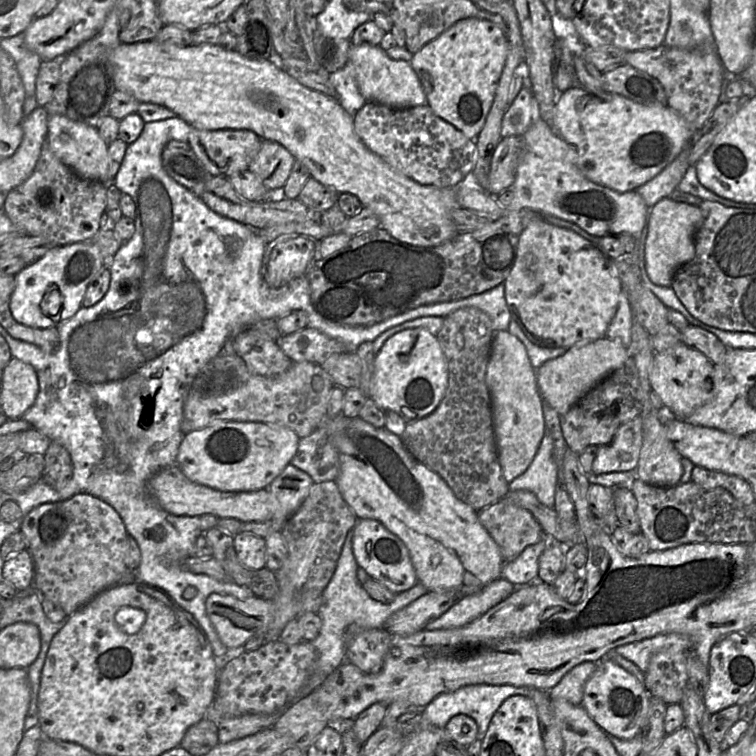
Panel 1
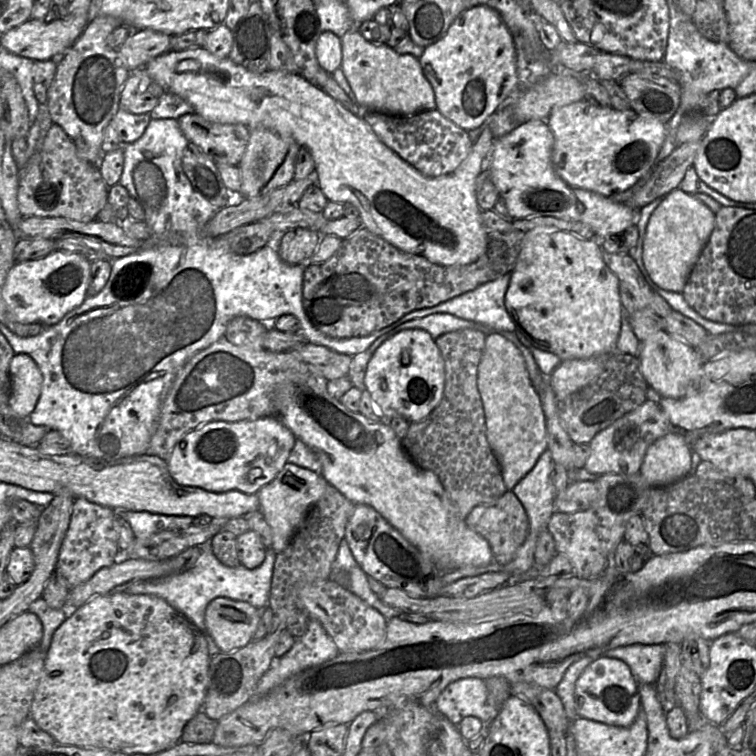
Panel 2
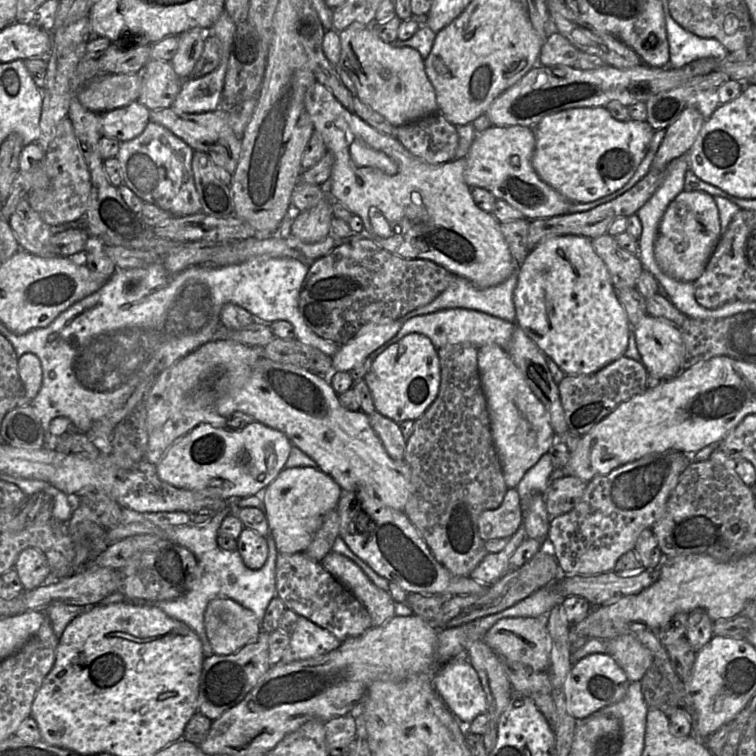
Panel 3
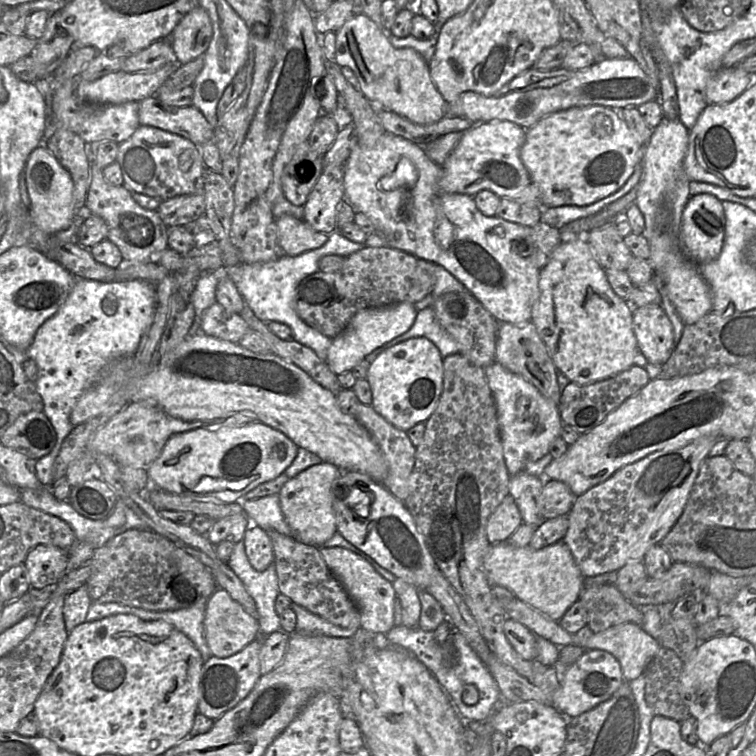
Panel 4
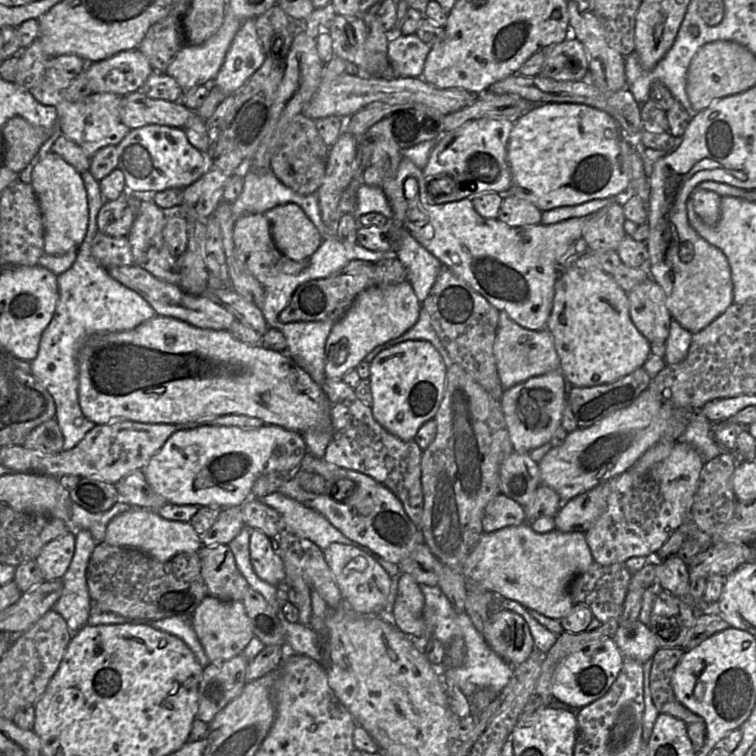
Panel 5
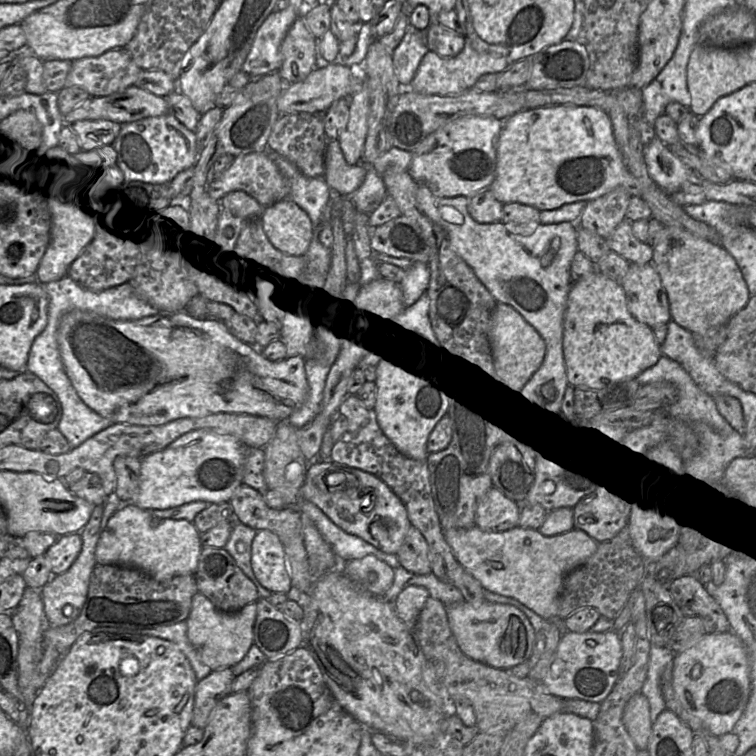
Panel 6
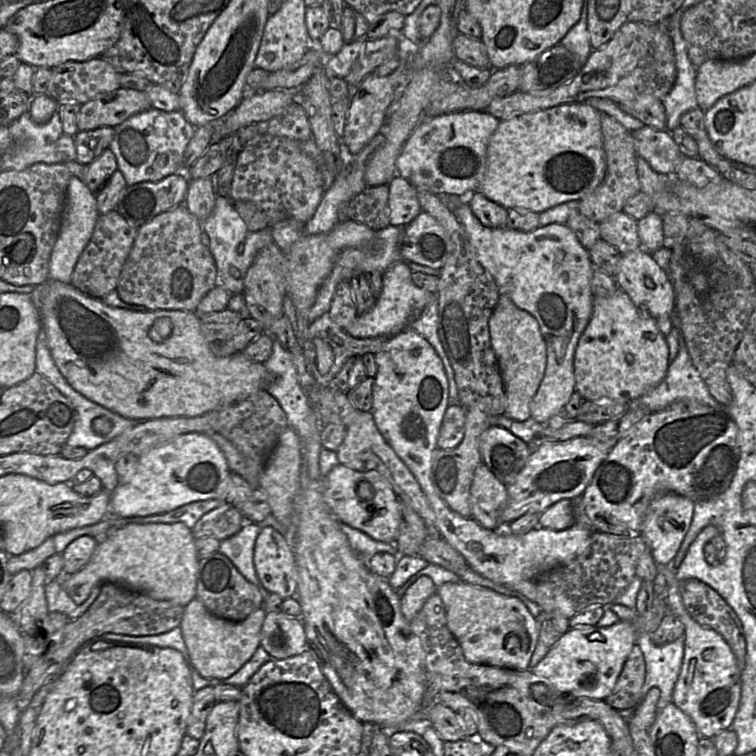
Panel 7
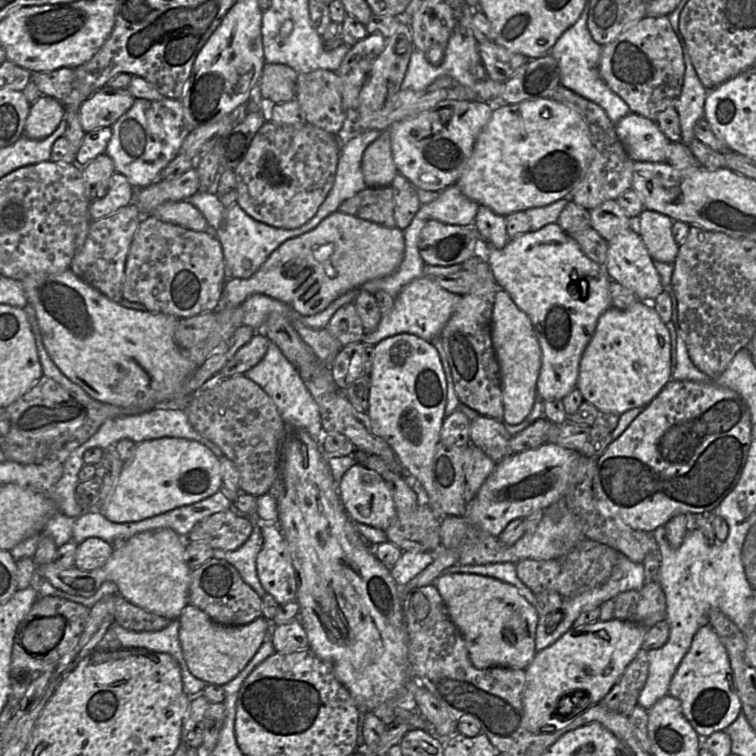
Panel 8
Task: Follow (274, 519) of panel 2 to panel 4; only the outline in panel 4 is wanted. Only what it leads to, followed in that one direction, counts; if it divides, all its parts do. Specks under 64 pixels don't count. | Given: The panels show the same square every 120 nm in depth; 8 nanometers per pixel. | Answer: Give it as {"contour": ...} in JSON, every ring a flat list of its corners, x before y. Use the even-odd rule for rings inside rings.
{"contour":[[322,462,290,478,278,493,284,520,292,531,292,537,299,542,321,548,337,532,332,508,332,485,341,471,332,464]]}

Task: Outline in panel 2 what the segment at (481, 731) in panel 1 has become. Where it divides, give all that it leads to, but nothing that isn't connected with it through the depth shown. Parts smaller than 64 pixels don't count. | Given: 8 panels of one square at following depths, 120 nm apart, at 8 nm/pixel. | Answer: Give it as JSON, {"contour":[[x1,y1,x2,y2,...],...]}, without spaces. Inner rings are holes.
{"contour":[[477,677,450,683,439,695,434,707,457,726,465,717,479,718,485,725,486,738,489,725,498,715,498,711,489,704,486,681]]}

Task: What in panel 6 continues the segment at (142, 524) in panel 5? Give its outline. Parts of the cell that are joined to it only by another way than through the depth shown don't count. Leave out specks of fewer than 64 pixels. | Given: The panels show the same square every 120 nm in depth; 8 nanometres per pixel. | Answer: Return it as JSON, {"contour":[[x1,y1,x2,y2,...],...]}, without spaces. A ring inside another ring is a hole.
{"contour":[[125,503,102,531,96,546,97,564,114,564,138,569,157,581,195,574,202,550,201,534,187,520,162,519,151,511]]}

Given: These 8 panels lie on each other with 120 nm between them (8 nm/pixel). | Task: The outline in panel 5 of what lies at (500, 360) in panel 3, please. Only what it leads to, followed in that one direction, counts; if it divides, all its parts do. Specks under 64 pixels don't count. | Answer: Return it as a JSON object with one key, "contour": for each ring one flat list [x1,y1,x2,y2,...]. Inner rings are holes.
{"contour":[[560,370,531,377,503,391,499,400,508,429,513,451,529,453,532,449,550,442,562,424,565,407,565,380]]}

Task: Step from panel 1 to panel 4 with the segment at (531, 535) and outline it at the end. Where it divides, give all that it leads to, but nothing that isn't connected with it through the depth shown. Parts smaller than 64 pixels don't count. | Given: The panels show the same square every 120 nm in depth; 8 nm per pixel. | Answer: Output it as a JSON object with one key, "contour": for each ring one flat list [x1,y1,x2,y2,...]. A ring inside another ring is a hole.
{"contour":[[507,495,489,516,486,535,490,544,508,541,521,525,519,509,511,495]]}

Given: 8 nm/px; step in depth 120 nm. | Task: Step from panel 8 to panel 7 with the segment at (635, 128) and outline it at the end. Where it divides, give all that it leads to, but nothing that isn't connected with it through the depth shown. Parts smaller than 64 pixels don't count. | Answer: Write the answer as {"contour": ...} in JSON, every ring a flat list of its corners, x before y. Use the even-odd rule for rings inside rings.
{"contour":[[648,125,630,131,637,155,643,157,657,173,676,173,683,155,667,130,657,130]]}

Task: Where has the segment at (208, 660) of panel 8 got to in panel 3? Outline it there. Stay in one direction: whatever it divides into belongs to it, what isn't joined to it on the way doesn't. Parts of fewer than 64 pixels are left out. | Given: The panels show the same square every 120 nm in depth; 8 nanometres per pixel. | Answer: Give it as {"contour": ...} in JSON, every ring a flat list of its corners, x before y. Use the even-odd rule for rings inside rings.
{"contour":[[220,597,209,601,204,613,204,627,213,654,230,655,253,642,261,632,261,622,238,602]]}

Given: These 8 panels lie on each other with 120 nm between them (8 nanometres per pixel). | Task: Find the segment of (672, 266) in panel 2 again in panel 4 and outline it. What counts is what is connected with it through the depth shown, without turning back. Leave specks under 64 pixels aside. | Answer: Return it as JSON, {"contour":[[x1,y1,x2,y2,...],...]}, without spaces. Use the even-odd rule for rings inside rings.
{"contour":[[709,193,690,196,682,213,679,238,685,256,696,265,716,259,725,237,725,214,721,200]]}

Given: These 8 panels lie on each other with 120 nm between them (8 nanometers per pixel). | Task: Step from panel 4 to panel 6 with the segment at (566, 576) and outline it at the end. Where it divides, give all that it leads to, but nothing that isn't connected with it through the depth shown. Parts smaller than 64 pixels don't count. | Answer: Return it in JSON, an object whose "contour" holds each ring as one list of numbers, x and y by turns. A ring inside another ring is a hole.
{"contour":[[473,524,468,528,443,529,443,534,457,561,484,588,517,599,544,619,557,616,564,577,587,561,598,545,589,534,575,527,561,534,545,535,529,527,485,531]]}

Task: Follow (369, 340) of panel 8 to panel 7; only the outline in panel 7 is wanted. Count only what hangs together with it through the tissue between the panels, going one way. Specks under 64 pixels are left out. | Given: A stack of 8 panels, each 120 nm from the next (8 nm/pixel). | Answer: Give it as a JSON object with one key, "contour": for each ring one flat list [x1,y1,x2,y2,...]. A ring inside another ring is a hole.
{"contour":[[405,261,392,264,382,273,383,287,374,306,368,311,358,314,345,331,356,338,371,338,376,336,391,337,408,328,409,324,436,295,416,286,412,281,411,273,412,270]]}

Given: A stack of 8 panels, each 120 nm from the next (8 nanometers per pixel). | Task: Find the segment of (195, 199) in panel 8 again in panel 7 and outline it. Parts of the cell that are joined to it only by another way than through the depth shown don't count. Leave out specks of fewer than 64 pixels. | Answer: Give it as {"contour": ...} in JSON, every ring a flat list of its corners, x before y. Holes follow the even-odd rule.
{"contour":[[217,196,212,213,201,223,210,240,209,248,215,260,218,283,232,295,243,293,244,279,256,254,273,241,271,228,250,231,234,208,232,200,223,196],[231,267,236,267,240,271,239,278,230,274]]}

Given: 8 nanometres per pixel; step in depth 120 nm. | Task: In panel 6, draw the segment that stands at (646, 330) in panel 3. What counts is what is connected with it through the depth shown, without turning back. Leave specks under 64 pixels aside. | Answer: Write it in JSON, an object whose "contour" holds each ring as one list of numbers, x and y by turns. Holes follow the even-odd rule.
{"contour":[[652,263,631,266,621,282,631,314,650,328,671,320,670,306,661,277]]}

